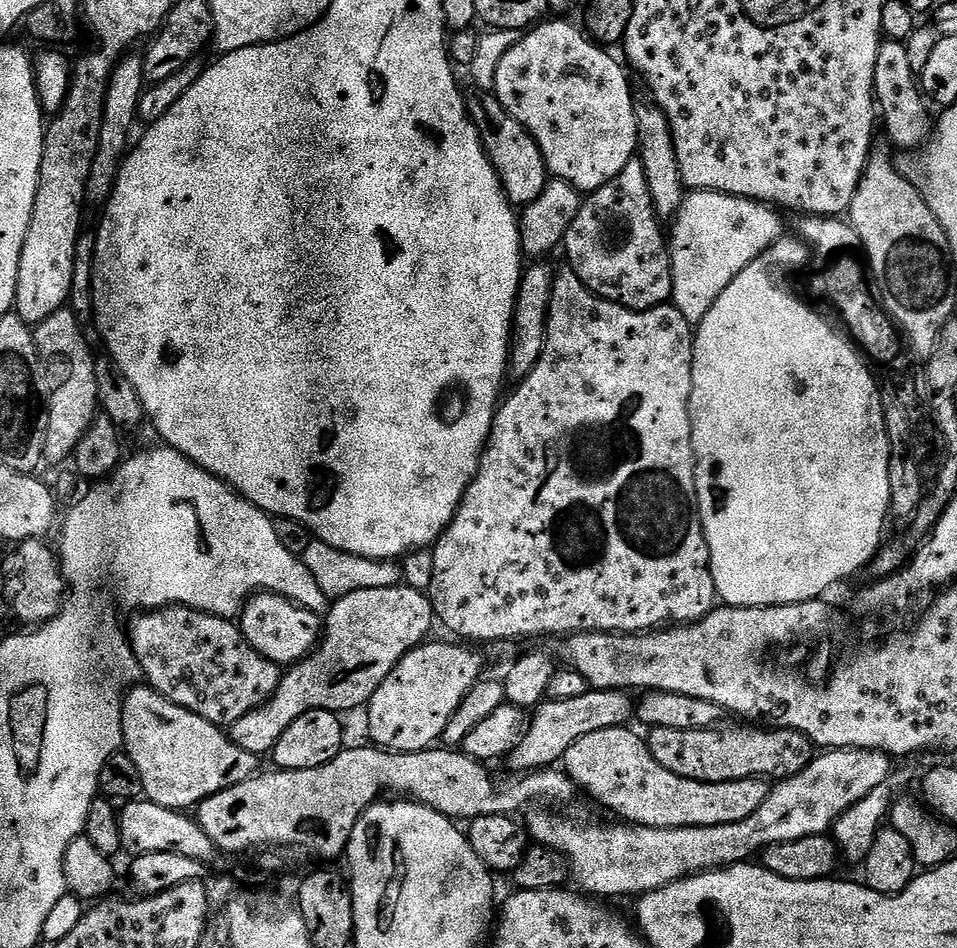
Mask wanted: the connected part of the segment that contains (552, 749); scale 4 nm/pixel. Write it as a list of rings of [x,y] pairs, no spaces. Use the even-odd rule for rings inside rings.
[[[589,690],[582,698],[566,698],[565,700],[545,699],[531,713],[528,731],[524,733],[522,742],[506,758],[506,764],[516,774],[538,772],[559,765],[564,759],[566,750],[578,742],[578,738],[586,738],[586,734],[594,734],[594,730],[610,730],[623,728],[634,716],[634,700],[624,690]]]

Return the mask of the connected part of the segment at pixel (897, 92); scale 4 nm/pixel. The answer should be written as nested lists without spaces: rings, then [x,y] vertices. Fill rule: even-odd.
[[[889,39],[881,43],[878,62],[874,66],[874,90],[882,128],[888,131],[887,139],[900,148],[919,149],[929,139],[934,120],[928,117],[929,105],[924,93],[920,91],[918,74],[910,66],[907,43]]]

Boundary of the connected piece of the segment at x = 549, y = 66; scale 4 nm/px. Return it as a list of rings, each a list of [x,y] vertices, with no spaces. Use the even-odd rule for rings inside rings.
[[[548,18],[527,29],[527,31],[521,35],[519,42],[514,46],[510,46],[510,50],[506,50],[506,54],[502,54],[502,62],[498,62],[498,70],[496,71],[494,95],[502,102],[504,109],[507,110],[515,120],[522,122],[522,126],[538,142],[538,146],[542,150],[542,158],[546,162],[549,173],[551,173],[555,179],[570,182],[581,194],[596,192],[608,180],[618,178],[618,174],[622,174],[624,167],[637,155],[636,139],[638,138],[638,126],[636,125],[636,100],[634,99],[634,95],[632,96],[631,86],[628,85],[628,76],[624,73],[625,65],[623,63],[620,65],[619,62],[608,53],[611,51],[605,50],[599,43],[593,42],[583,31],[580,33],[574,25],[567,24],[564,18],[552,19],[556,20]]]

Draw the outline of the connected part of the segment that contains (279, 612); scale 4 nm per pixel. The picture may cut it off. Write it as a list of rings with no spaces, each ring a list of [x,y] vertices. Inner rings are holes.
[[[258,592],[250,596],[238,617],[240,632],[270,662],[281,666],[291,666],[305,660],[312,649],[320,643],[322,635],[322,616],[301,604],[295,604],[276,592]]]

